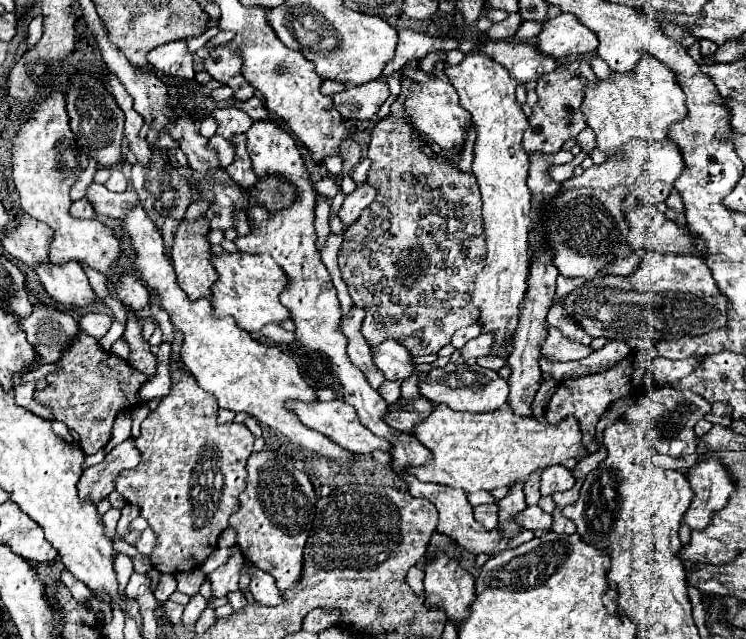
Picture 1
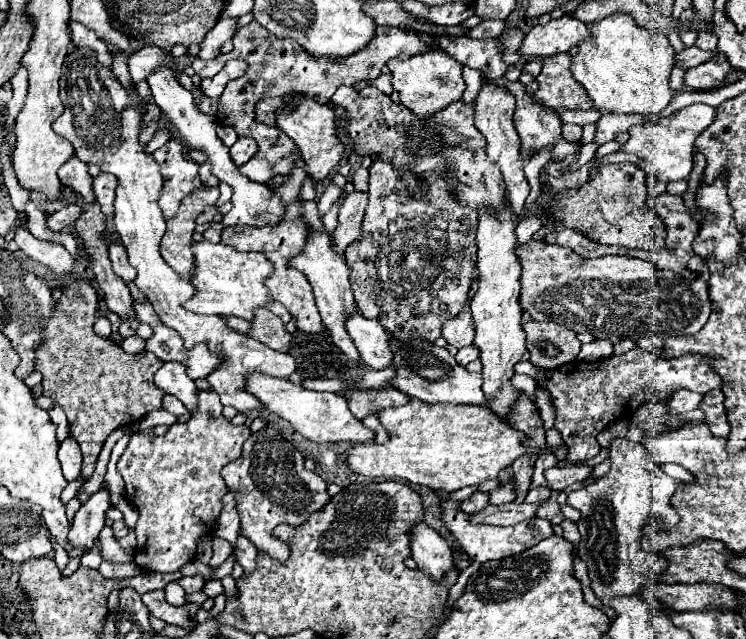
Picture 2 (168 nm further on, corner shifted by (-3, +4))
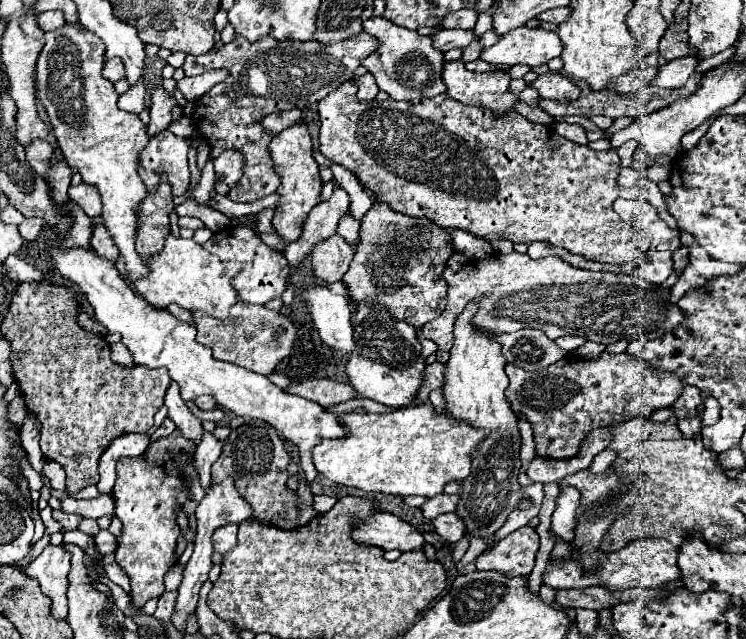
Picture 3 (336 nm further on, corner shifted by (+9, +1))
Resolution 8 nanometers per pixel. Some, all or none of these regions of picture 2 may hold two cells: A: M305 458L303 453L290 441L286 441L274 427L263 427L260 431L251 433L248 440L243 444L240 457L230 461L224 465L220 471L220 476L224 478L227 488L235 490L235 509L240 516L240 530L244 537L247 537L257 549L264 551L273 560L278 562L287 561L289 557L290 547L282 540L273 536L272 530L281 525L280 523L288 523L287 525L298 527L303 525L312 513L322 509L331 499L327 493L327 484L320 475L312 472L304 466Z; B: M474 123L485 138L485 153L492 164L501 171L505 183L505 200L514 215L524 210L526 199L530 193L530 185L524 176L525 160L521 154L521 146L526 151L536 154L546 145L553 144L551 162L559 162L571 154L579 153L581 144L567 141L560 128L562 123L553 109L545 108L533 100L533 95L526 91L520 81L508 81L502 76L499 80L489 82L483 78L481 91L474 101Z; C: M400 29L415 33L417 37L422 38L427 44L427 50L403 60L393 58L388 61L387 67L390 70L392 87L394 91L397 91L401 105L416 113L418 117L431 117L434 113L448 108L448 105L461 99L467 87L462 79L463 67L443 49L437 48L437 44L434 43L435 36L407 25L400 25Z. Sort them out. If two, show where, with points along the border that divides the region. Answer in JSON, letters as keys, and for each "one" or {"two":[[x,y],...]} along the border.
{"A":"one","B":{"two":[[490,83],[502,86],[512,95],[514,99],[512,123],[521,145]]},"C":"one"}

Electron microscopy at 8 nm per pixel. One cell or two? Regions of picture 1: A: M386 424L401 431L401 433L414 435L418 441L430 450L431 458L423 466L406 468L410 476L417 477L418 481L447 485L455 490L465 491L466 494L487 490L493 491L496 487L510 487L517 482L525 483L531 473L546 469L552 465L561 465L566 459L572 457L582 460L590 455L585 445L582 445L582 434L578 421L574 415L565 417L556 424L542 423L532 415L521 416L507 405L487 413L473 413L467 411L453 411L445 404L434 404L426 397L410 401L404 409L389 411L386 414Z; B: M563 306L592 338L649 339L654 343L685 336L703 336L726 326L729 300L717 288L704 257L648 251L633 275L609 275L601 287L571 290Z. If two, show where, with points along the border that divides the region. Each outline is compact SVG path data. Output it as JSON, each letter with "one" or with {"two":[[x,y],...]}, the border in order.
{"A":{"two":[[435,405],[427,416],[411,430],[412,433]]},"B":"one"}

